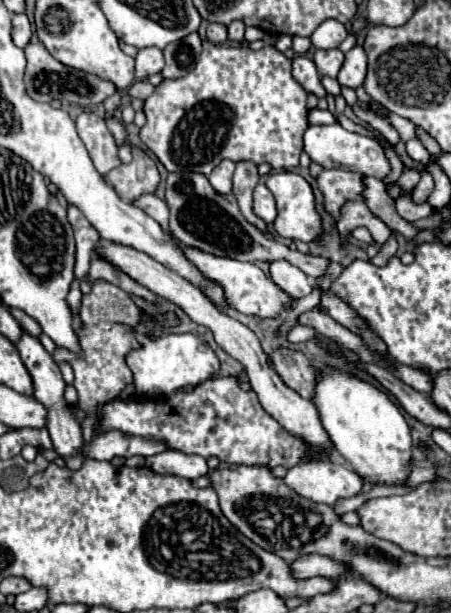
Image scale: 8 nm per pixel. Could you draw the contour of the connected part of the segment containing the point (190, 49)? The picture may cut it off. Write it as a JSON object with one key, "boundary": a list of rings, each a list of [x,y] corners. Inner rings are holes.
{"boundary":[[[192,32],[184,40],[178,40],[178,42],[168,44],[164,48],[166,66],[162,70],[162,76],[164,78],[186,76],[194,68],[200,52],[202,52],[202,40],[200,40],[198,32]]]}

